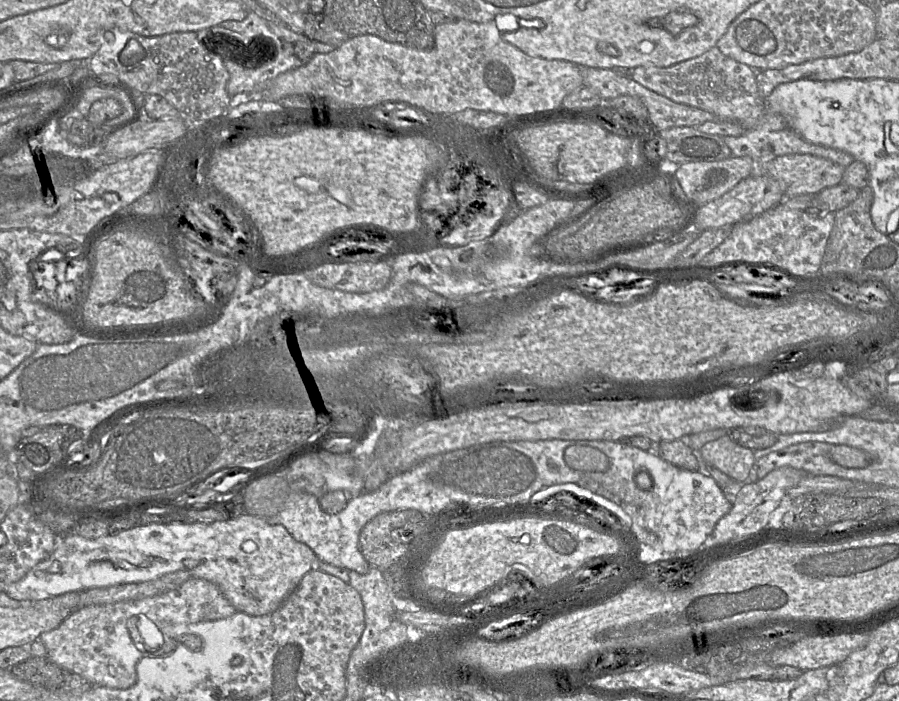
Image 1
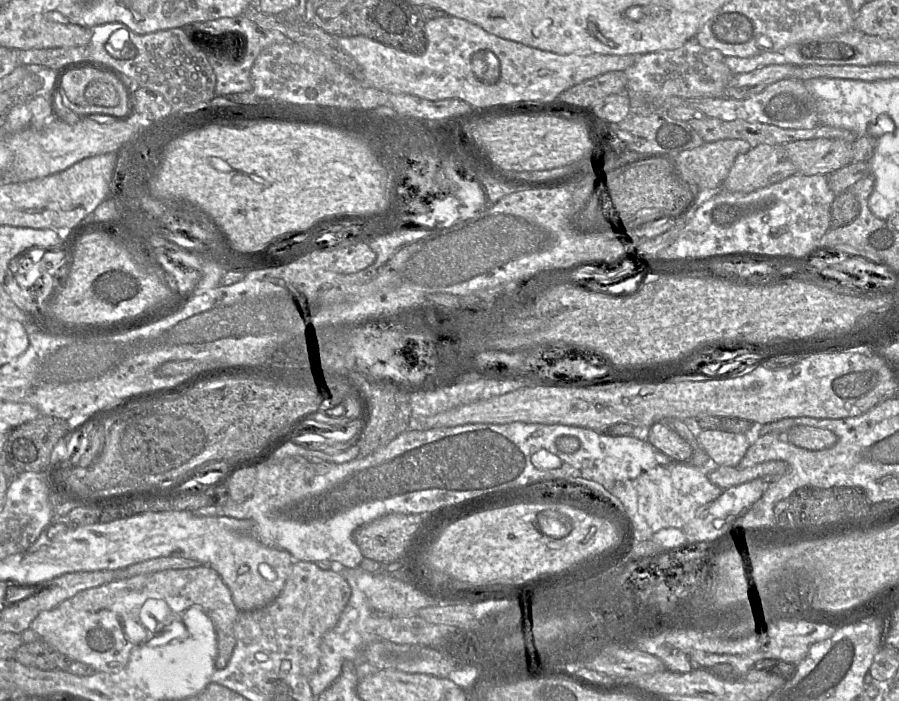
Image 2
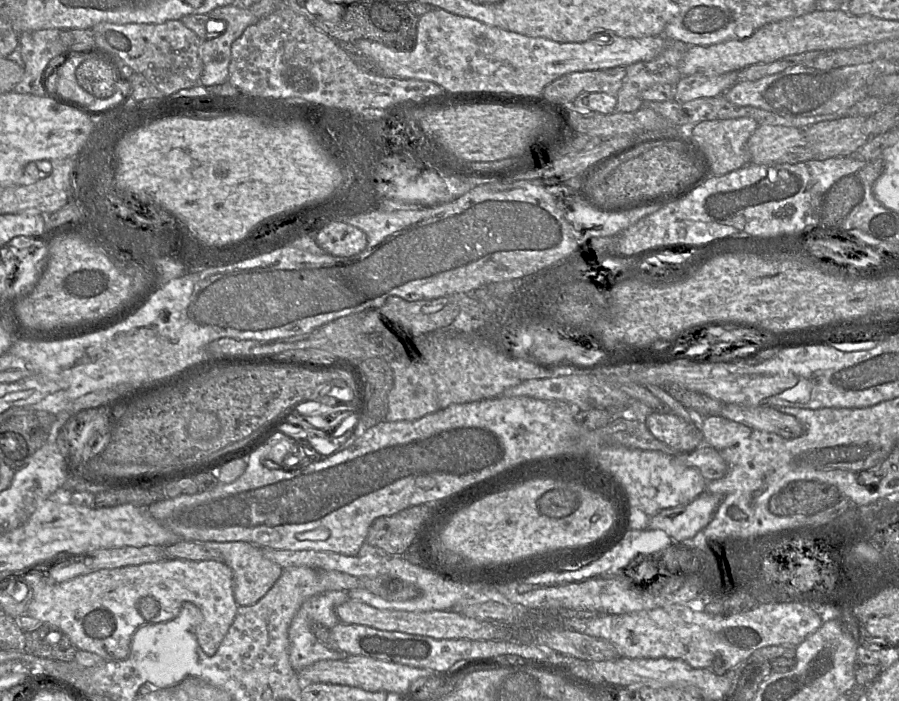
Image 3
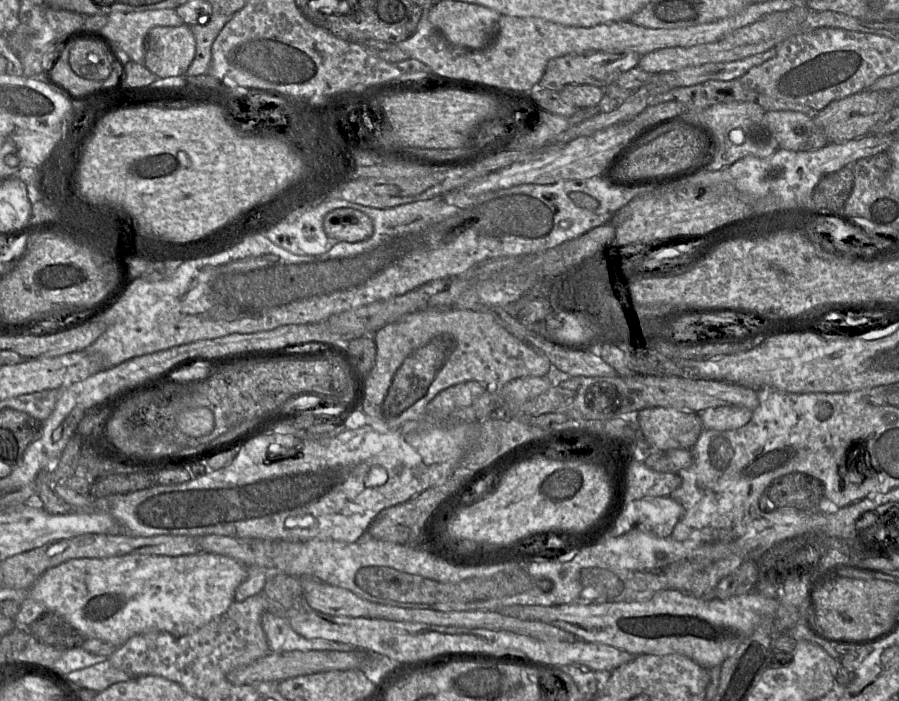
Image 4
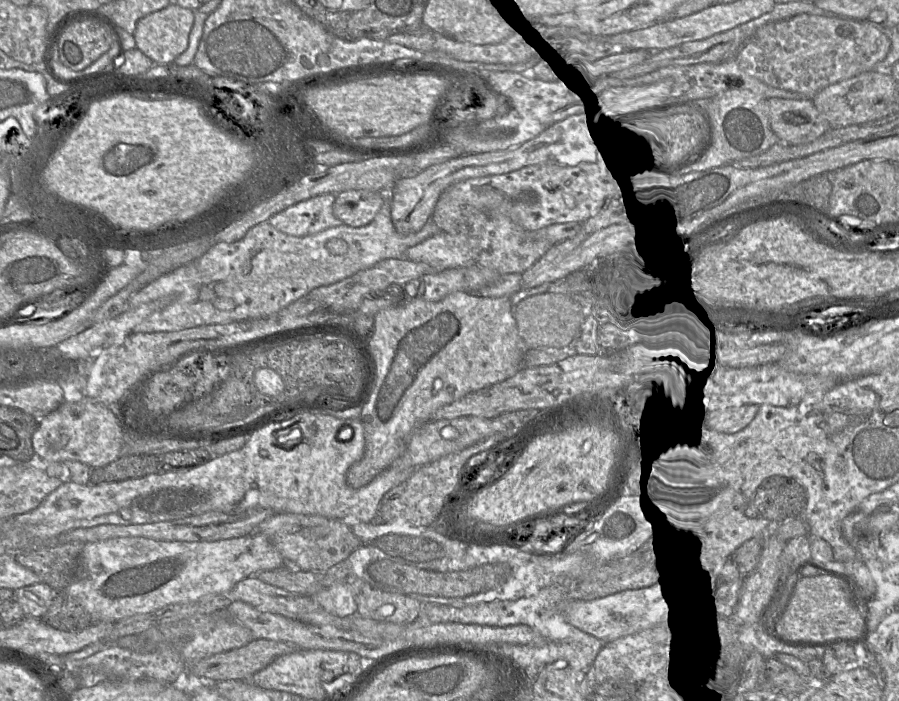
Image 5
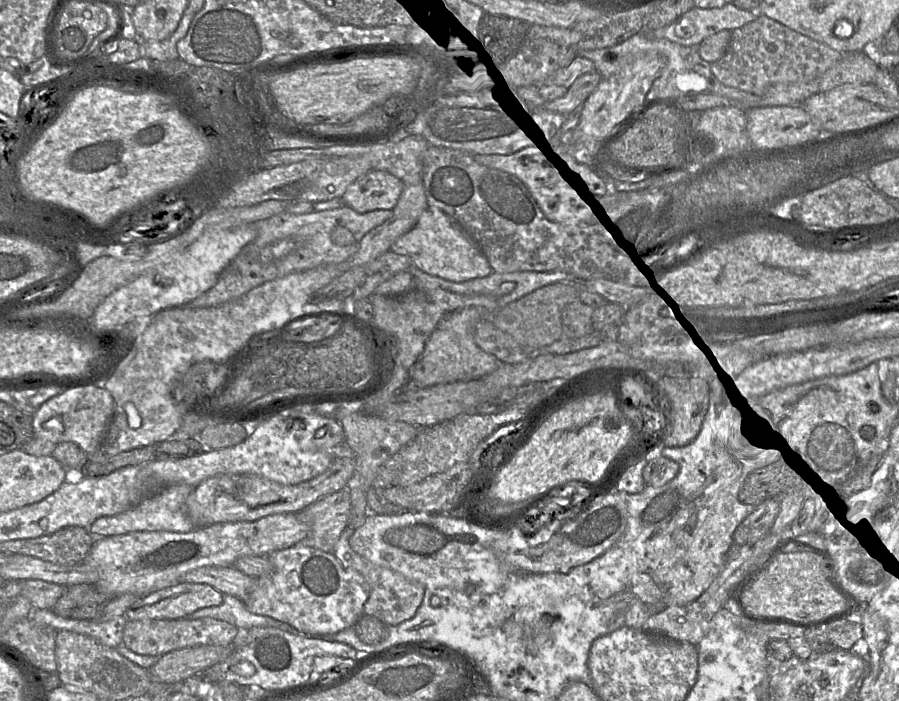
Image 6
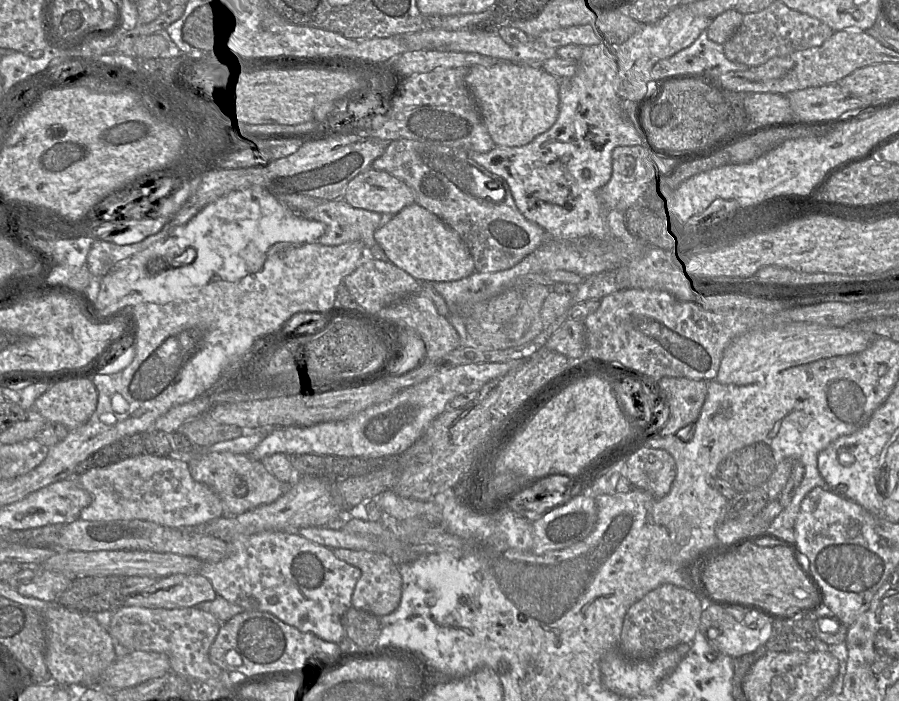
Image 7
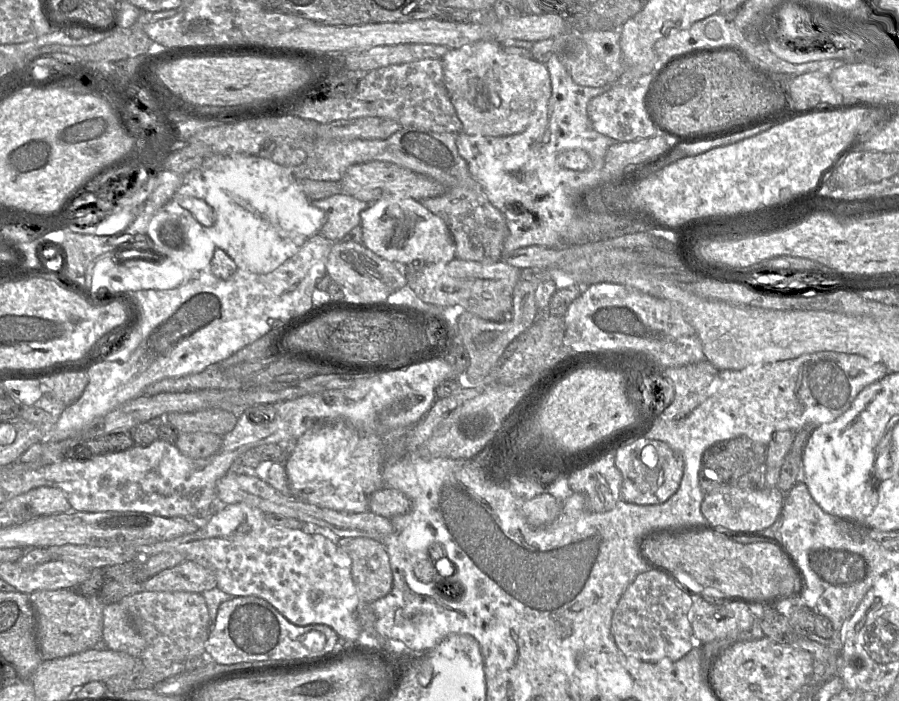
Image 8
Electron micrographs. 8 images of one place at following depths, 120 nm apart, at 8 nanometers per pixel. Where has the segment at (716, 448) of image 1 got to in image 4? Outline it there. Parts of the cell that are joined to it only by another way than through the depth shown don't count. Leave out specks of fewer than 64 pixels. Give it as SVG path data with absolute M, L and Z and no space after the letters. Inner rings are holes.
M717 406L705 409L702 412L695 412L700 414L703 427L718 431L735 430L746 425L752 418L753 411L742 406Z

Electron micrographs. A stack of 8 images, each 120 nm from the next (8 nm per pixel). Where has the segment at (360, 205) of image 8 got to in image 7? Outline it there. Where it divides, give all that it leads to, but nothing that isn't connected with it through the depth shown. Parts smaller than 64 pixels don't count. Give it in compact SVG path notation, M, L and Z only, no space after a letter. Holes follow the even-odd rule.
M344 199L324 201L318 206L306 211L296 211L300 216L310 220L324 223L325 231L318 239L318 243L328 246L336 246L352 241L361 241L368 250L368 254L379 259L386 259L383 251L374 239L375 230L392 215L382 215L377 212L356 208L347 203Z

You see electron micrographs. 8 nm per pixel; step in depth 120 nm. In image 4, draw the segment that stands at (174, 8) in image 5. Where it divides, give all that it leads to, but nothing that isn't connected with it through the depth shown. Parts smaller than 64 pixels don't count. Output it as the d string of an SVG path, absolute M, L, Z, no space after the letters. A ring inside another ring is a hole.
M188 24L155 26L150 29L145 40L145 66L158 77L184 76L195 51L195 36Z

